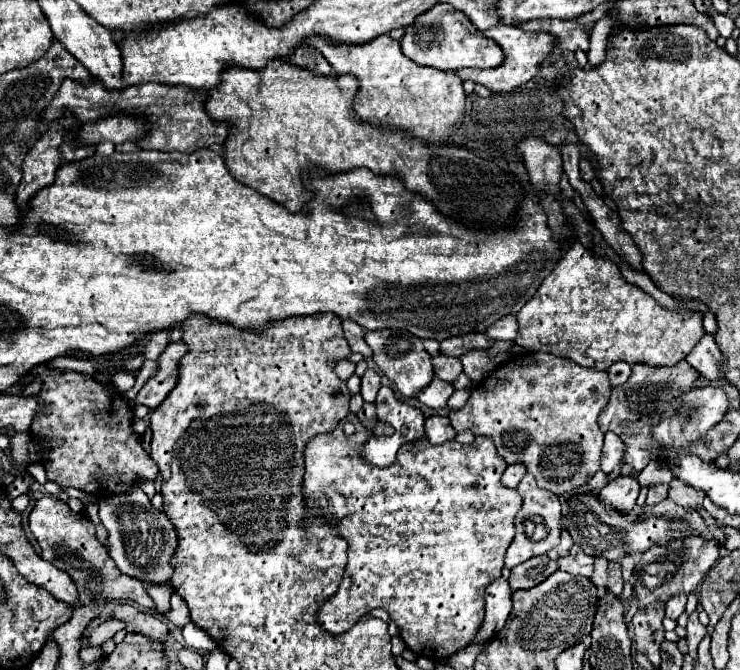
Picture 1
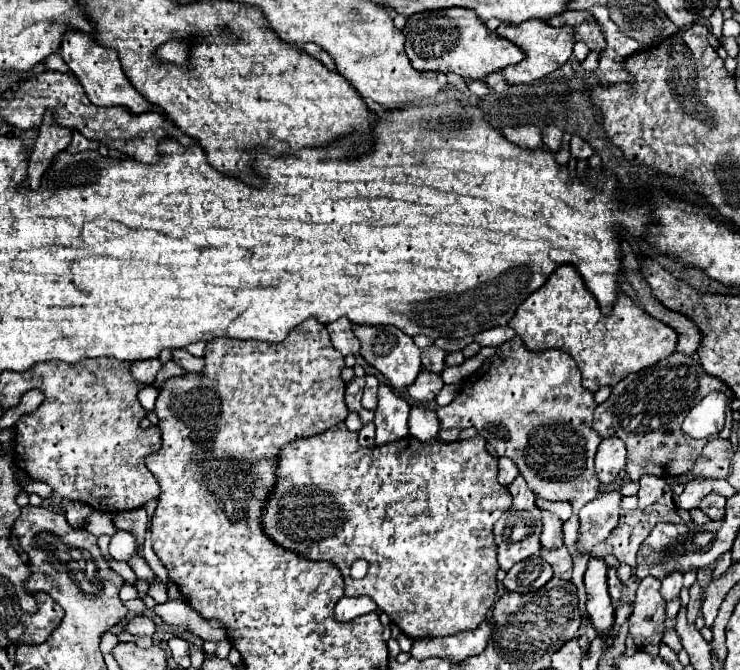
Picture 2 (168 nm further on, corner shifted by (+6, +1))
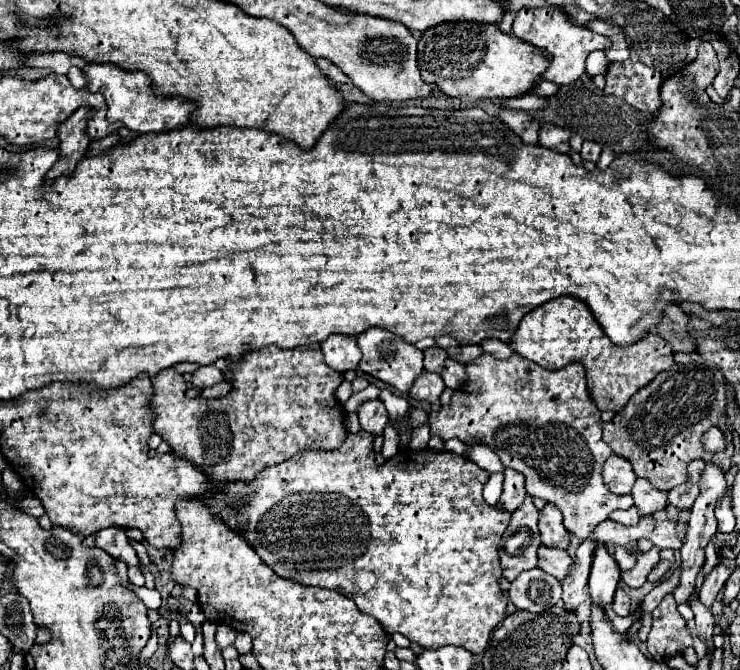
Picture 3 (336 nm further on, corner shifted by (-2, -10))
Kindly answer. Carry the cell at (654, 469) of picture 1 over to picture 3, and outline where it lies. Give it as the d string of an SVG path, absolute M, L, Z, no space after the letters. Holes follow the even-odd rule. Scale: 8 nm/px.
M484 352L467 365L465 373L465 383L453 391L451 403L429 415L431 435L437 435L445 441L457 437L465 443L487 445L505 467L511 467L525 475L525 487L531 497L541 497L543 501L553 503L561 509L565 529L579 539L587 539L589 533L601 521L605 521L611 511L633 507L631 495L615 495L603 483L603 461L611 457L613 451L601 439L601 411L589 399L585 369L581 363L569 363L563 369L547 371L517 353L505 361L499 361Z

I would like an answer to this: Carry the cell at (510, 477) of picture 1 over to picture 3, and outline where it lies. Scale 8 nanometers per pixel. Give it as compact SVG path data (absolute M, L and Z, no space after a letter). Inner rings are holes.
M505 469L503 471L505 475L505 483L503 483L503 493L501 493L501 499L499 499L499 507L513 513L525 499L527 491L525 491L525 483L523 483L523 475L513 471L513 469Z

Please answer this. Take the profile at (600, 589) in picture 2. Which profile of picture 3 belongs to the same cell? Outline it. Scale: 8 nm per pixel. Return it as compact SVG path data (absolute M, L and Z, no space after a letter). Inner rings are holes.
M599 545L593 551L593 563L589 573L589 595L593 601L599 601L601 607L607 607L613 601L613 593L617 589L621 569L617 561L609 555L605 545Z

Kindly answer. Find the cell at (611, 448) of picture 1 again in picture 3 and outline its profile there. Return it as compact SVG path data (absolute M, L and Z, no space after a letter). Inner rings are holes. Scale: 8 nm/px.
M611 455L603 467L603 479L605 479L605 485L609 487L609 491L613 491L617 495L627 495L627 493L631 493L631 487L637 477L627 459L621 459L619 455Z

